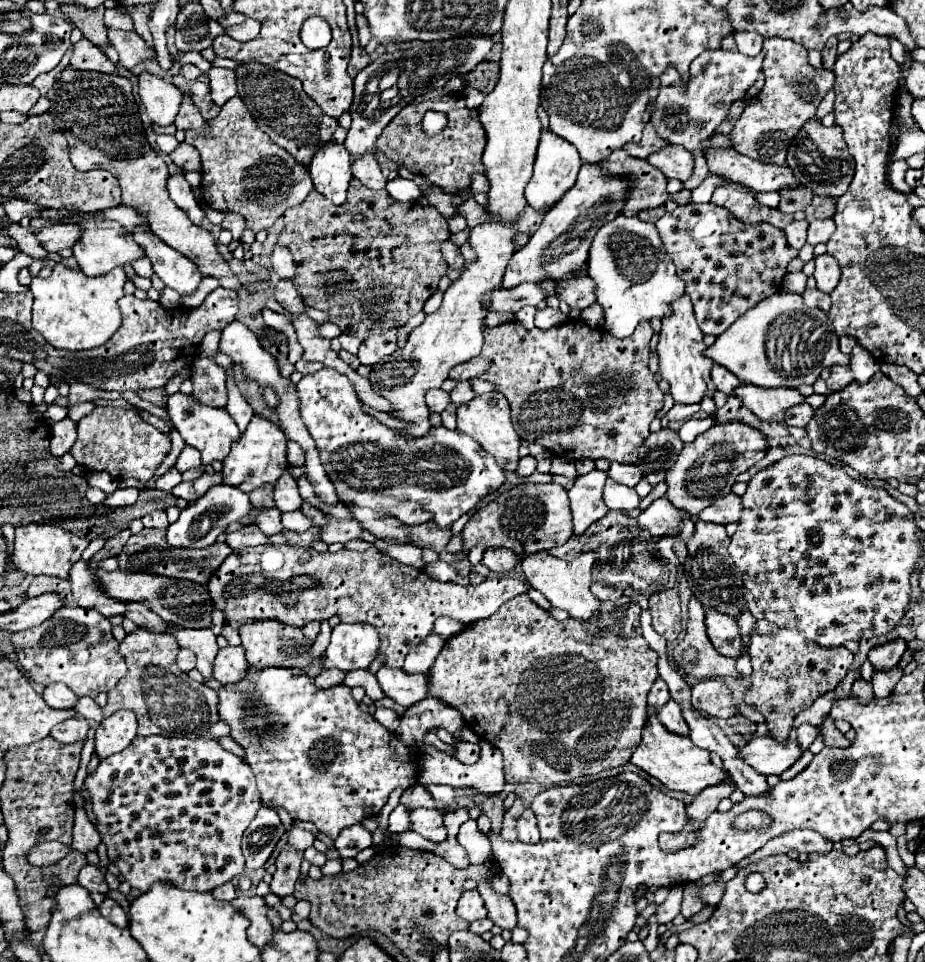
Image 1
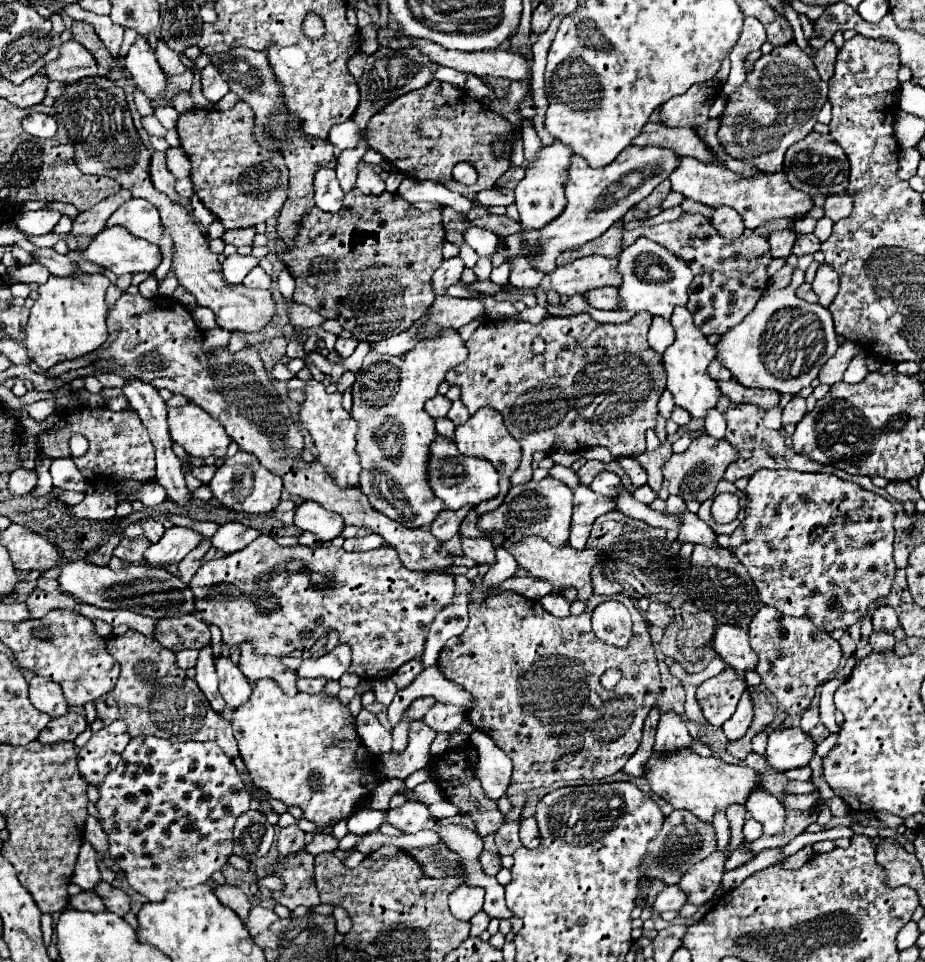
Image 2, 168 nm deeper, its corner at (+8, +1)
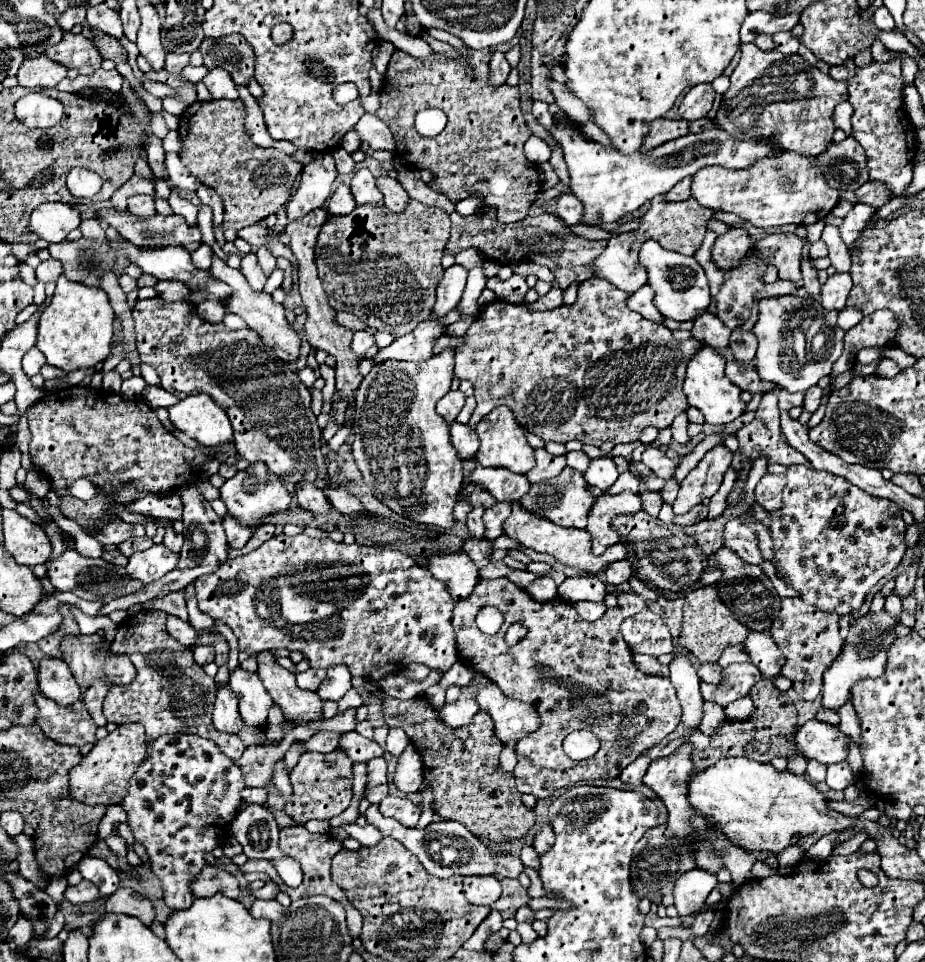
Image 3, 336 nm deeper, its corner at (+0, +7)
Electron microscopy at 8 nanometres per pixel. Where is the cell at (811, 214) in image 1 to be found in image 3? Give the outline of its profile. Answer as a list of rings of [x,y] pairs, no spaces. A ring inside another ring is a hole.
[[[866,182],[862,184],[858,190],[854,190],[858,202],[862,204],[868,204],[872,208],[880,208],[884,202],[888,202],[892,196],[888,192],[888,188],[880,182]]]

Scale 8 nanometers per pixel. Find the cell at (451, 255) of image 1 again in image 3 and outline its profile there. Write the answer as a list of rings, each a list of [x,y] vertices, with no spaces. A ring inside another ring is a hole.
[[[454,264],[444,270],[444,276],[436,290],[436,304],[434,304],[434,312],[438,316],[446,316],[460,302],[466,286],[466,276],[468,270],[460,264]]]

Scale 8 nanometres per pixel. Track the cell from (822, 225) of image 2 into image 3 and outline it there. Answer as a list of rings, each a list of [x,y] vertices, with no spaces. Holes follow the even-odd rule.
[[[858,204],[858,206],[854,206],[854,208],[846,214],[844,222],[838,226],[840,236],[842,236],[842,240],[846,242],[846,246],[854,246],[858,234],[862,232],[862,228],[866,226],[866,222],[870,220],[870,216],[872,216],[874,212],[876,212],[874,208],[864,206],[864,204]]]

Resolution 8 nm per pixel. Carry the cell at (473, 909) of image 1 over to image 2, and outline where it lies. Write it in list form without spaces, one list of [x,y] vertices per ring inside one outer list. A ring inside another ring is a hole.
[[[460,884],[452,894],[450,894],[450,912],[458,920],[470,920],[476,912],[482,910],[484,902],[484,890],[468,884]]]

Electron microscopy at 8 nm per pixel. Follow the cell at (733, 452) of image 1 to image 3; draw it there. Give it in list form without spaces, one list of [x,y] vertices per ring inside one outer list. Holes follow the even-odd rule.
[[[716,444],[712,450],[704,454],[704,458],[698,462],[694,470],[682,480],[678,498],[672,505],[676,514],[688,512],[694,504],[700,504],[704,498],[712,498],[730,468],[732,462],[732,452],[724,444]]]

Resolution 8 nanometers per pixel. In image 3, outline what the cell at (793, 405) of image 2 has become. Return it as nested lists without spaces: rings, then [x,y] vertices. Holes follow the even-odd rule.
[[[812,386],[808,392],[806,392],[806,396],[804,396],[804,410],[806,412],[816,412],[816,408],[818,408],[818,404],[820,404],[820,398],[822,398],[822,388],[820,386]]]

